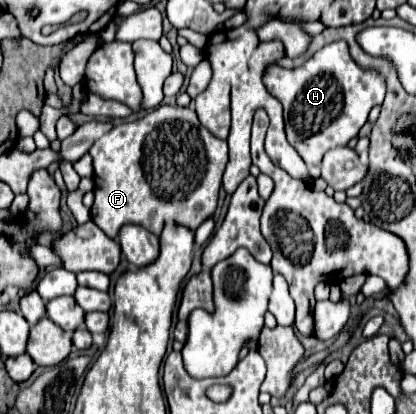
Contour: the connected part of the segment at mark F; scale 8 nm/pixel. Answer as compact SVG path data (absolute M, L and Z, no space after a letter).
M158 106L144 118L114 126L108 134L98 138L88 150L94 164L94 204L92 220L108 238L116 238L126 222L140 224L152 234L160 236L164 220L176 220L192 230L202 220L214 214L218 202L218 190L222 174L228 162L228 146L224 140L212 136L200 122L192 108L180 106Z

